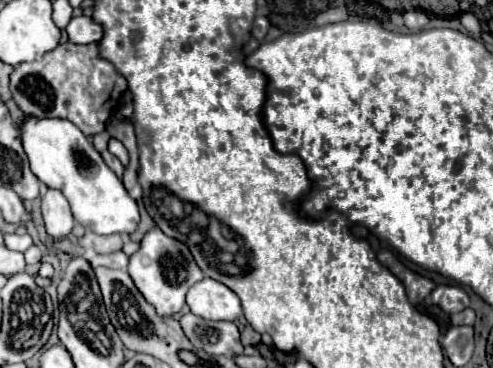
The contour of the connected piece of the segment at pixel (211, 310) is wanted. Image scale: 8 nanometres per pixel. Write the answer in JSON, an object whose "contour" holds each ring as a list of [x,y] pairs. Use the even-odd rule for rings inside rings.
{"contour":[[[212,278],[196,282],[186,294],[186,304],[192,314],[206,320],[238,320],[242,314],[238,296],[228,286]]]}

